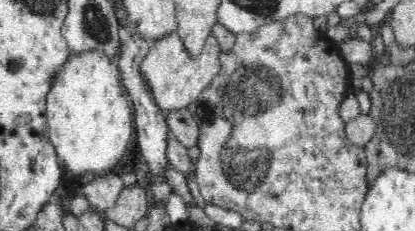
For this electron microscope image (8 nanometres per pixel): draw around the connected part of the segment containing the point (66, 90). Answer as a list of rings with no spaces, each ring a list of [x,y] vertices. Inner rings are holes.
[[[101,49],[73,51],[54,74],[46,96],[48,135],[60,164],[69,172],[107,172],[119,162],[133,138],[135,124],[129,97],[124,96],[118,65]]]

